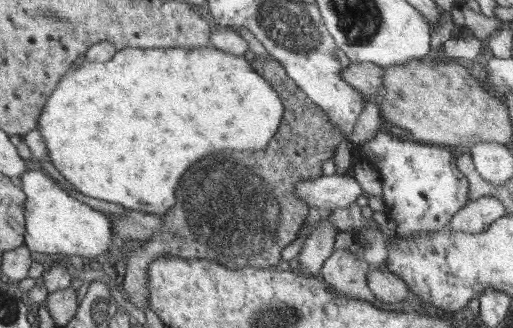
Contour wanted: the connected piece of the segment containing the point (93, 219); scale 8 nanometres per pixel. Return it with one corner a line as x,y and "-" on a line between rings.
28,170
17,183
28,196
25,204
25,245
32,252
78,255
91,259
107,256
112,248
113,224
106,214
70,196
42,171

